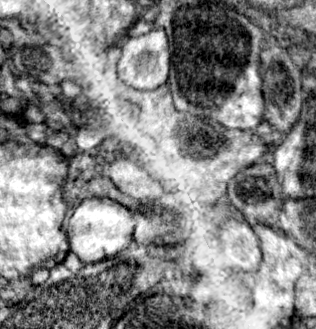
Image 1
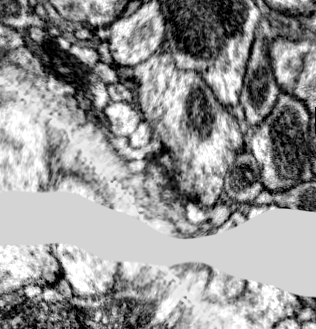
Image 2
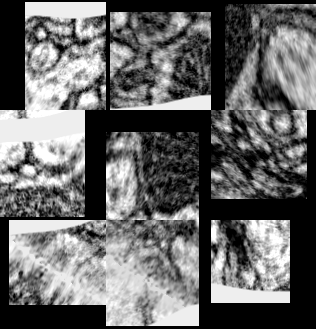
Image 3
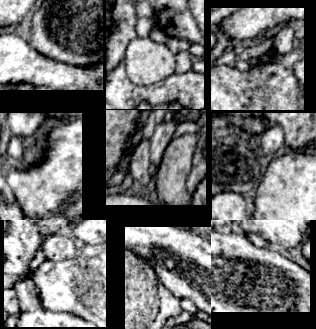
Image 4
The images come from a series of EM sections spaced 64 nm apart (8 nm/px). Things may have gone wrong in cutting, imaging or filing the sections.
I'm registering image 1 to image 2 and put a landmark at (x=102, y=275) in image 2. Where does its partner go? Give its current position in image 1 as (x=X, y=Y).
(x=114, y=238)

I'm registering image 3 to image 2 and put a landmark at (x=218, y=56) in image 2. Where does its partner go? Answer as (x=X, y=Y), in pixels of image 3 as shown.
(x=230, y=102)

